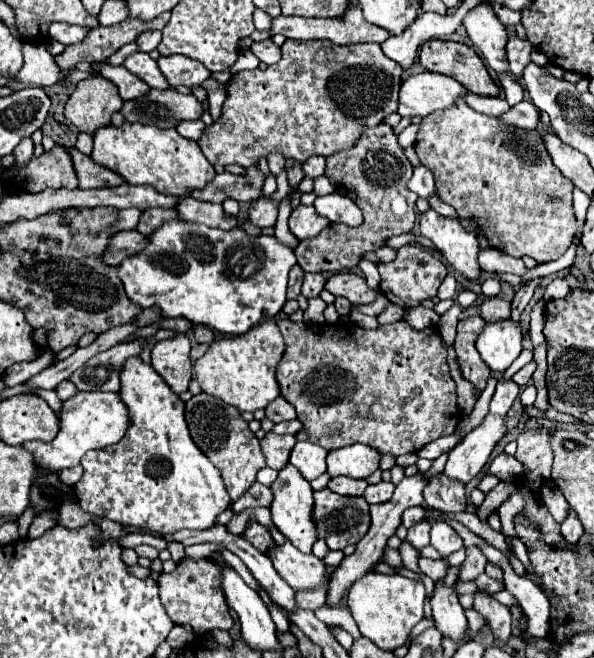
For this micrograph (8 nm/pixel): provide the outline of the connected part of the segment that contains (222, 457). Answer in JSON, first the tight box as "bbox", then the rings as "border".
{"bbox":[186,393,264,501],"border":[[[198,393],[186,401],[186,423],[194,443],[220,469],[232,501],[242,497],[244,491],[256,481],[258,469],[264,467],[264,455],[260,451],[260,441],[240,417],[238,409],[216,397],[210,397],[208,393]]]}

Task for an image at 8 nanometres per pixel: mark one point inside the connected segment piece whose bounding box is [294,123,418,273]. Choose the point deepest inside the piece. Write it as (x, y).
(374, 173)

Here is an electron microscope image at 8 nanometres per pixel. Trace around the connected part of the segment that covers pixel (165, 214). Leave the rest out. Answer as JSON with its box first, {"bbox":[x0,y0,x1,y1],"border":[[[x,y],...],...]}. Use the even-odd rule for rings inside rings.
{"bbox":[136,207,178,235],"border":[[[160,207],[150,209],[161,209],[161,210],[145,210],[143,211],[136,227],[136,230],[142,235],[149,235],[155,229],[160,227],[165,221],[177,218],[178,214],[174,208],[163,209]]]}

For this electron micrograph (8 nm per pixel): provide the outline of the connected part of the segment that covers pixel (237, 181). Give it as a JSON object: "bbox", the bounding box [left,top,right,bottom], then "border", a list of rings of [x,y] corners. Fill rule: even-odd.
{"bbox":[192,167,264,203],"border":[[[258,167],[246,169],[244,177],[224,171],[216,175],[212,183],[206,185],[206,189],[194,191],[192,197],[210,203],[222,203],[228,197],[236,201],[254,201],[262,195],[262,183],[264,183],[264,173]]]}

